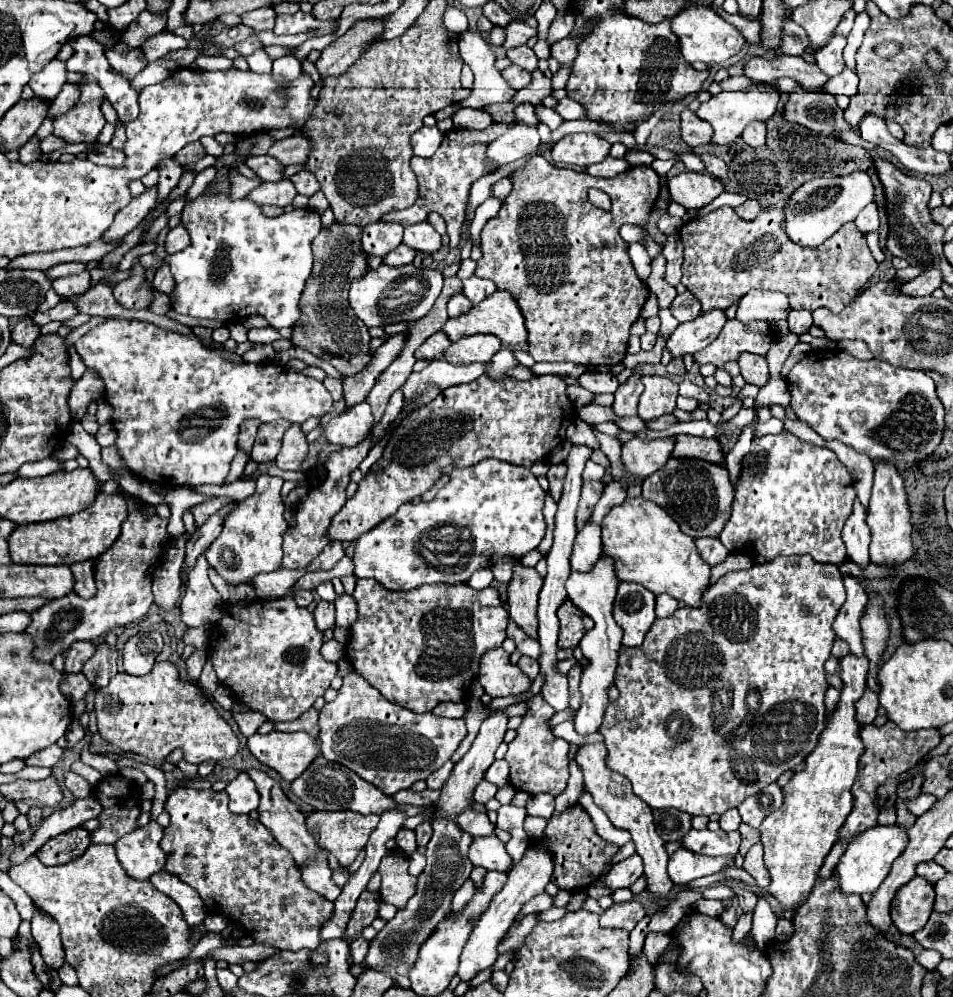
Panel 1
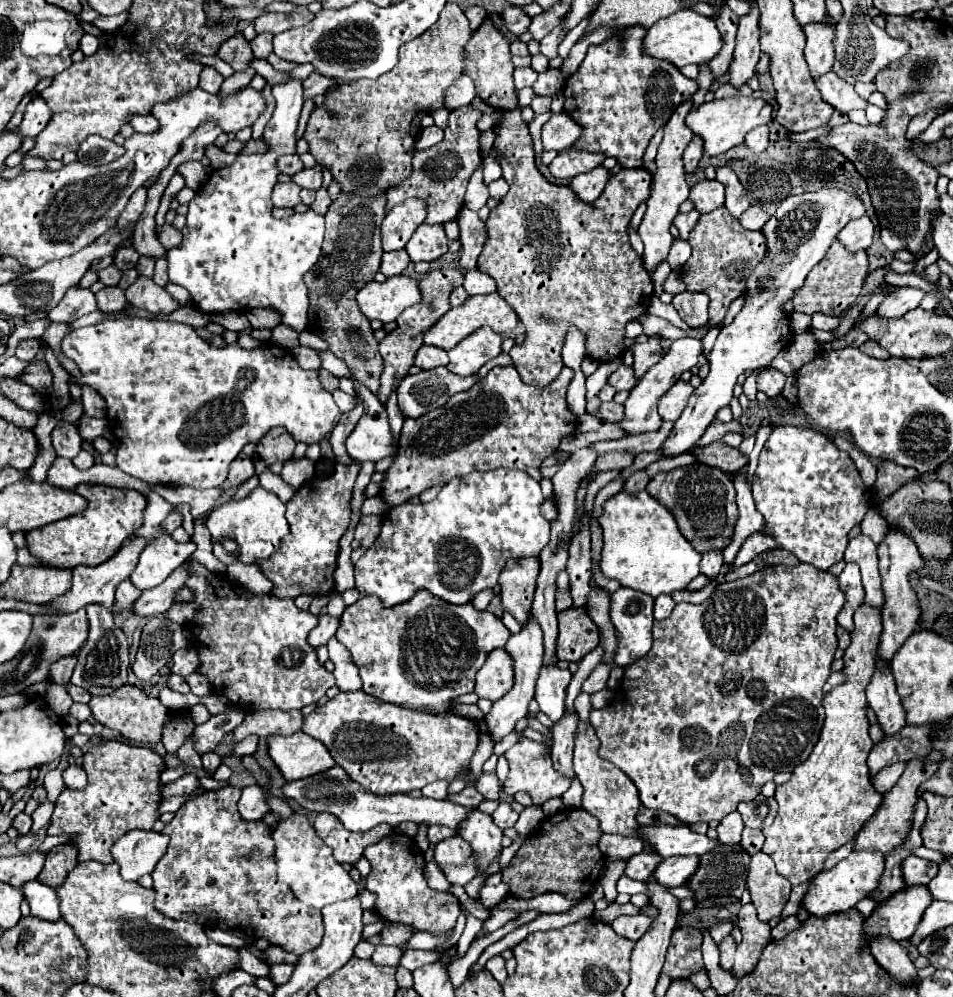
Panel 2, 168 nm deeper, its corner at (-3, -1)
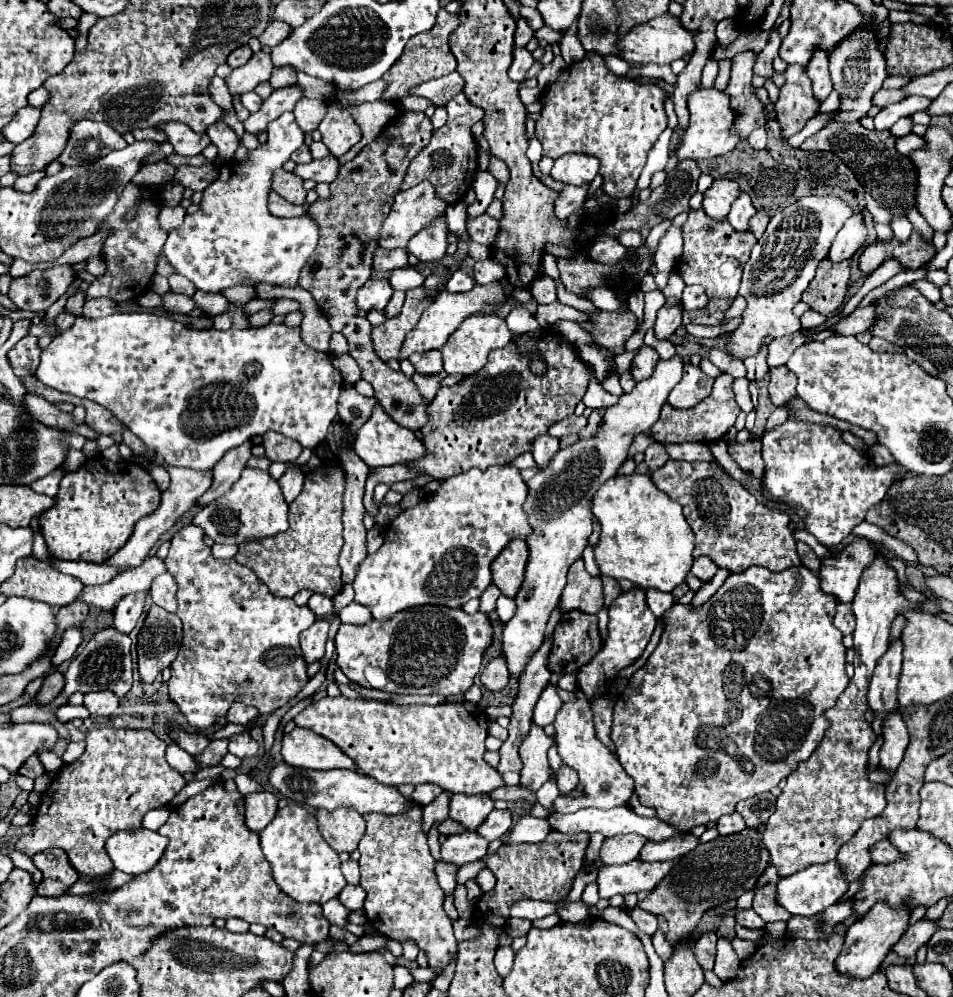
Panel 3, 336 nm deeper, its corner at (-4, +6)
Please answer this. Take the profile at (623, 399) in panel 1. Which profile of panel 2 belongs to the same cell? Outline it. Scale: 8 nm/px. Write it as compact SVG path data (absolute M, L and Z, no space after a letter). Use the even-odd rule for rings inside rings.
M651 337L647 343L635 343L633 347L633 371L635 379L639 381L649 367L653 367L661 359L661 347L659 347L659 337Z

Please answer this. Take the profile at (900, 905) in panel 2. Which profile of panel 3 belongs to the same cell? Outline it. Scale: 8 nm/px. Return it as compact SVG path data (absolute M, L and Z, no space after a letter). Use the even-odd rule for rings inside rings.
M876 904L876 908L872 908L872 912L864 916L864 920L858 920L848 928L844 948L836 958L836 970L844 976L854 976L858 980L870 978L884 962L890 948L908 930L908 916L910 912L896 912L894 908L888 908L888 904Z

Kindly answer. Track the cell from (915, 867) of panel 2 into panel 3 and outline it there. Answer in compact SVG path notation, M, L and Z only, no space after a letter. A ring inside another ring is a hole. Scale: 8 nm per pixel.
M880 840L870 848L872 864L890 864L892 860L898 860L898 858L900 858L900 852L896 852L896 848L892 848L888 840Z

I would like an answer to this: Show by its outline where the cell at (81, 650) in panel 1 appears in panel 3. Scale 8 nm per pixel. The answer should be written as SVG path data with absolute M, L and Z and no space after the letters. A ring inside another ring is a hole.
M52 672L52 674L44 680L44 684L42 684L42 688L38 690L38 694L34 696L34 698L36 698L36 704L40 704L40 706L50 704L50 702L62 692L62 688L64 688L64 676L62 676L60 672Z

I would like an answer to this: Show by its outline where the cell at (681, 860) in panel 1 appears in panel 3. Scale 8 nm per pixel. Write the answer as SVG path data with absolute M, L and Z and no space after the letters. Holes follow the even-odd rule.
M676 860L668 862L628 862L622 866L602 866L598 872L598 888L600 898L612 898L616 894L638 894L644 890L652 890L664 874L668 874L668 868L672 868Z

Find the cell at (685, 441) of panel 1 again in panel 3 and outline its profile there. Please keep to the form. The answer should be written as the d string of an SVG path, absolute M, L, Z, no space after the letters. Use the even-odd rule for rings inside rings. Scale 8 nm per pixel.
M750 440L746 444L730 444L728 452L744 472L752 472L758 480L762 480L764 460L762 460L762 442L760 440L756 440L756 442Z

